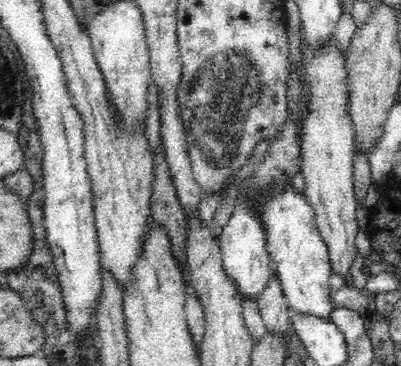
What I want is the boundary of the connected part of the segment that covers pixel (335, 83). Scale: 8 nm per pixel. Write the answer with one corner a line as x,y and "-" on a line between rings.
336,40
330,48
320,50
316,56
304,46
304,68
310,88
310,114
303,120
304,136
301,138
301,173
305,182
305,195
315,212
315,222
324,243
328,246
332,273
343,276
346,287
355,287
351,269
357,256
355,246
359,226
352,185
352,158
355,154
355,133
348,114
347,68
344,56
336,48

